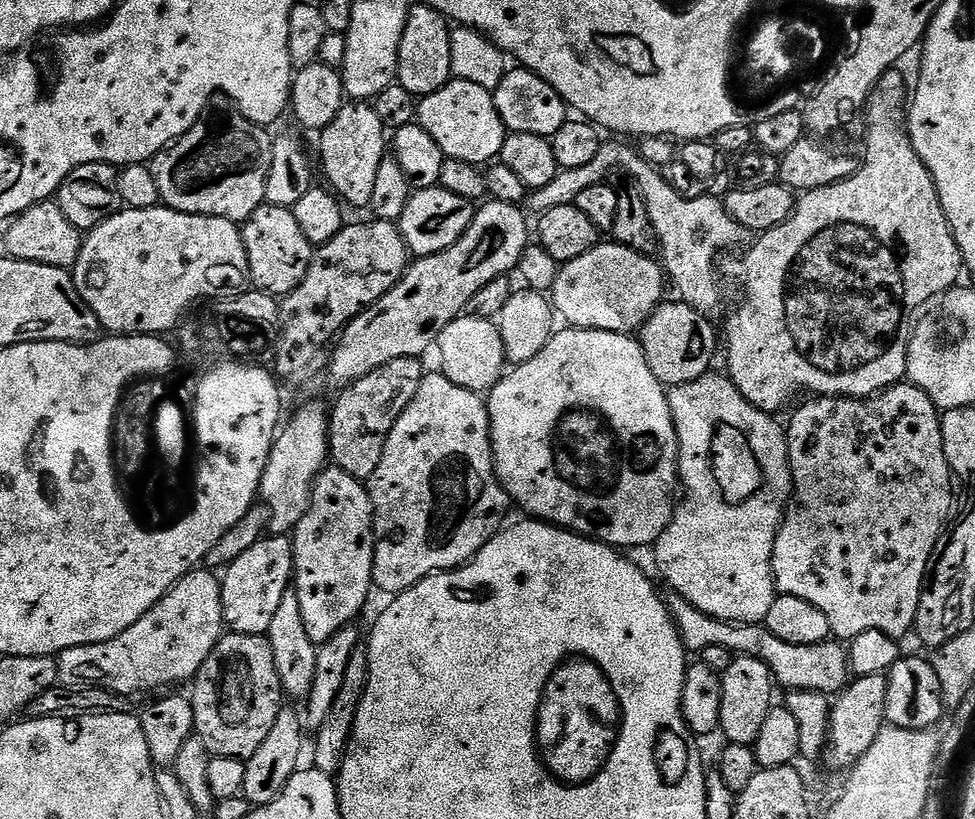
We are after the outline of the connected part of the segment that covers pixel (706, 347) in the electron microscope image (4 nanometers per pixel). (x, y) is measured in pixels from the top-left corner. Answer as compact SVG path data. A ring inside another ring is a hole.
M683 302L676 304L661 303L660 307L655 308L650 314L650 318L640 329L638 339L640 348L646 354L646 362L650 370L654 370L654 378L658 378L665 386L675 386L677 384L689 384L700 376L709 375L712 364L712 355L716 352L716 332L708 325L709 320L705 315L697 312L695 308Z

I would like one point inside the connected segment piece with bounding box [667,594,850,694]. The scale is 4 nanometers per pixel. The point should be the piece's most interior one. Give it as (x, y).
(823, 667)

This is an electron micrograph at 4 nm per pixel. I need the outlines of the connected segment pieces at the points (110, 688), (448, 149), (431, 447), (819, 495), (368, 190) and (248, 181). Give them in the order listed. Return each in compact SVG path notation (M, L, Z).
M193 570L182 577L134 626L114 639L59 653L59 675L101 680L109 693L120 696L132 696L179 680L191 681L226 632L220 580L212 577L215 575L211 571L200 571Z
M455 78L442 86L442 90L419 101L418 123L426 130L426 134L430 134L430 138L434 138L434 142L438 142L447 159L470 162L477 166L487 165L499 157L506 135L492 93L482 86L474 86L474 82Z
M442 374L425 375L424 379L420 381L410 406L406 406L406 410L400 415L398 422L394 422L394 430L390 430L390 434L386 438L386 446L382 450L382 462L378 462L378 470L374 470L374 474L371 480L367 481L366 487L368 495L372 498L372 507L375 509L374 536L376 541L374 544L372 582L377 589L381 588L384 592L399 594L407 588L413 588L421 580L437 572L455 570L469 563L472 557L478 555L485 542L501 531L502 525L505 523L505 521L503 522L504 507L510 504L510 497L500 485L500 479L496 476L496 465L492 459L492 438L485 397L479 392L473 392L470 388L463 388L454 382L450 382L450 378L446 378Z
M911 382L898 383L867 398L822 396L809 400L812 401L802 405L793 414L792 421L786 424L788 465L792 468L792 495L784 509L784 518L776 532L772 551L772 577L776 583L776 591L782 596L802 598L802 602L810 602L810 606L822 610L822 614L826 614L828 619L831 635L844 642L851 642L870 630L878 630L893 638L901 638L907 632L909 635L916 622L920 591L924 588L933 555L945 535L946 525L949 523L948 515L952 512L954 473L948 464L942 442L941 413L936 403L918 385Z
M348 102L338 110L334 122L319 133L320 164L329 180L331 191L349 209L371 205L374 198L374 182L378 179L378 166L386 155L386 129L378 118L375 107L368 102Z
M243 118L235 119L229 124L198 123L176 143L169 144L152 157L150 167L154 174L154 182L158 182L158 194L167 207L191 216L226 218L239 225L247 222L262 207L265 203L264 195L270 174L274 140L273 137L268 137L267 127L251 124Z

